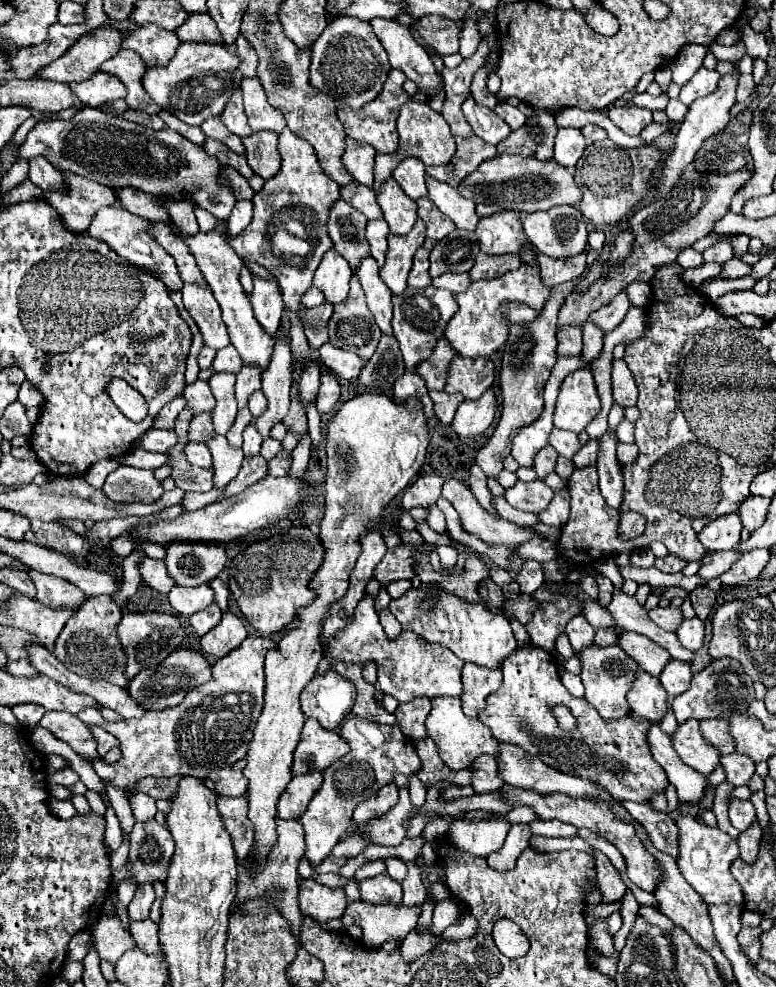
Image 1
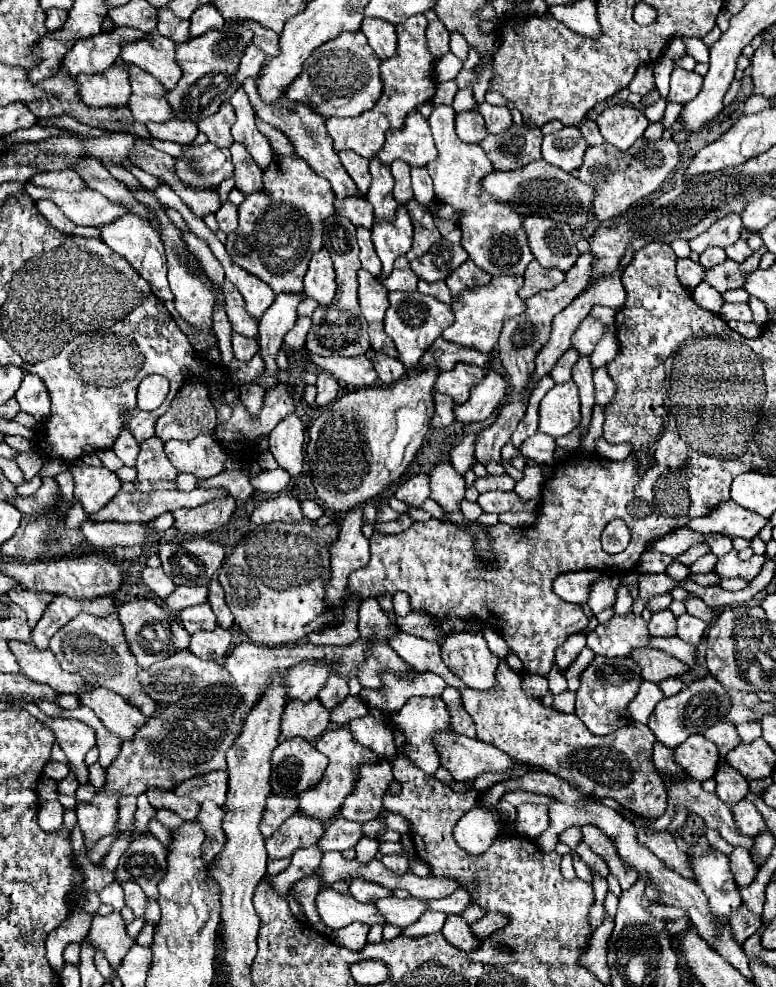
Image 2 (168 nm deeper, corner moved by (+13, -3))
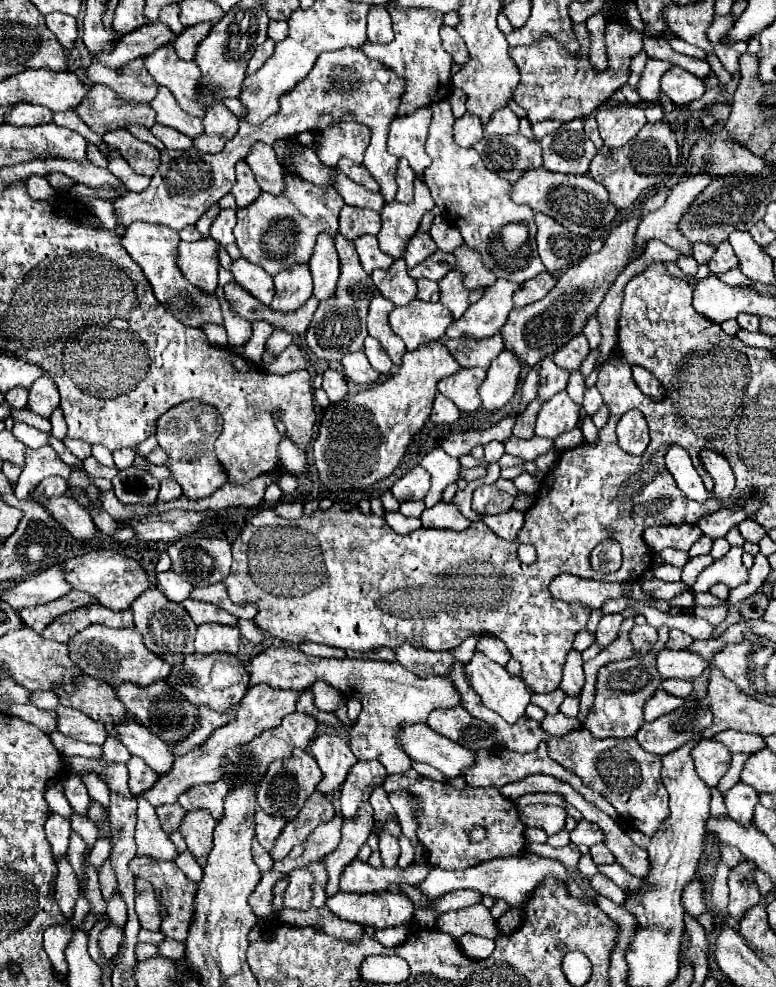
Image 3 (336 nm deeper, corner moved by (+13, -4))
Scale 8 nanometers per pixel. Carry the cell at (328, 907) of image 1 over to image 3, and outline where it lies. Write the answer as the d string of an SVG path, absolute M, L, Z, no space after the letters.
M338 892L326 900L328 910L350 922L372 926L376 930L408 924L412 918L412 900L406 894L346 894Z

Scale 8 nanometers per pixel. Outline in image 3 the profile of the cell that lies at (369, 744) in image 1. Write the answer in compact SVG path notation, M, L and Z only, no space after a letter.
M324 734L314 738L310 752L324 774L322 782L318 784L318 792L322 792L324 796L338 792L346 780L348 770L352 768L352 764L356 764L356 756L352 754L348 742L338 734Z

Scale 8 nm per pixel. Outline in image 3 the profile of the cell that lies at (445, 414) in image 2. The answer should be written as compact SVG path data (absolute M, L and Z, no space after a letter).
M436 394L436 400L434 400L434 410L432 410L432 416L430 420L434 424L452 424L456 422L460 416L460 410L456 408L456 404L452 400L448 400L446 396L442 394Z

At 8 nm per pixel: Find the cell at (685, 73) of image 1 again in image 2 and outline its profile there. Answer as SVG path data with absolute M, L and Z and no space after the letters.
M674 37L674 39L668 43L668 47L666 47L664 55L668 55L670 59L678 59L678 57L684 57L684 55L686 55L686 49L684 49L684 43L682 43L682 39Z

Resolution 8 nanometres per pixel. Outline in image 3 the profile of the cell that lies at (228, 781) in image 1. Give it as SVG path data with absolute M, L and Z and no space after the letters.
M220 780L220 782L214 782L214 784L204 784L204 786L196 786L196 788L190 788L188 792L180 794L178 802L184 810L198 810L198 808L204 808L208 810L216 820L220 820L220 816L224 814L224 808L222 808L222 800L224 796L228 794L230 790L230 784L226 784L226 780Z

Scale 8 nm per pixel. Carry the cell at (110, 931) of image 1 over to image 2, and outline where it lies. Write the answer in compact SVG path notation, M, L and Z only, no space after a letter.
M118 911L104 915L104 917L96 915L92 919L88 937L92 939L96 949L106 953L106 959L108 959L112 971L116 971L116 967L120 965L120 959L124 959L128 949L134 945L134 939L128 937L126 923Z

